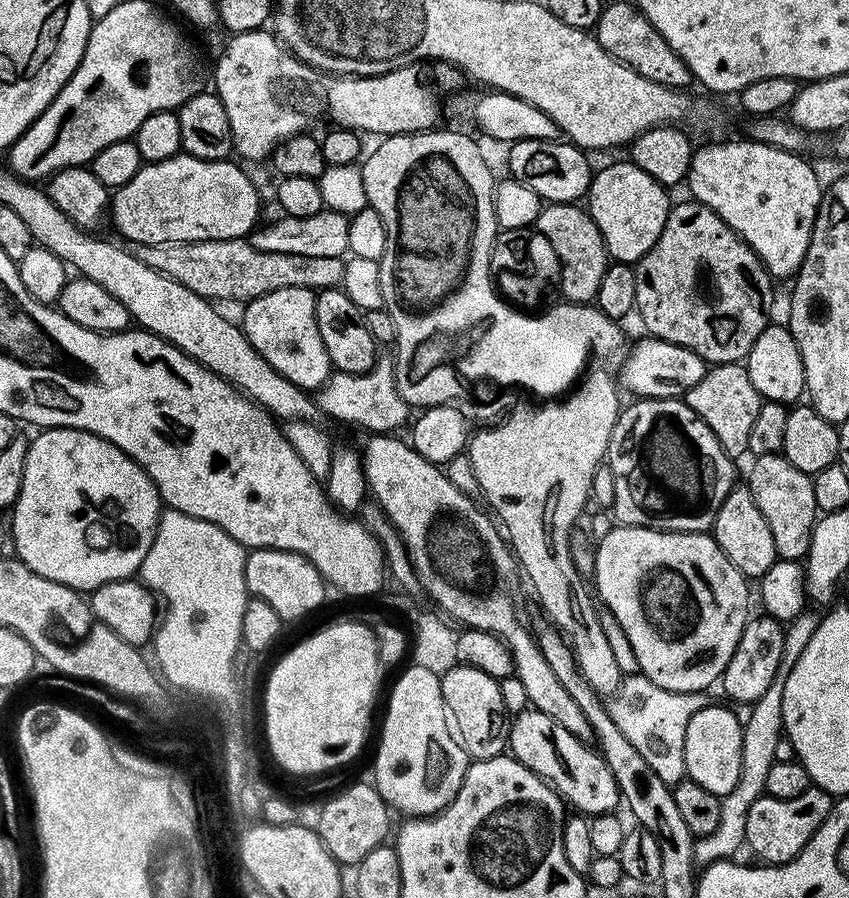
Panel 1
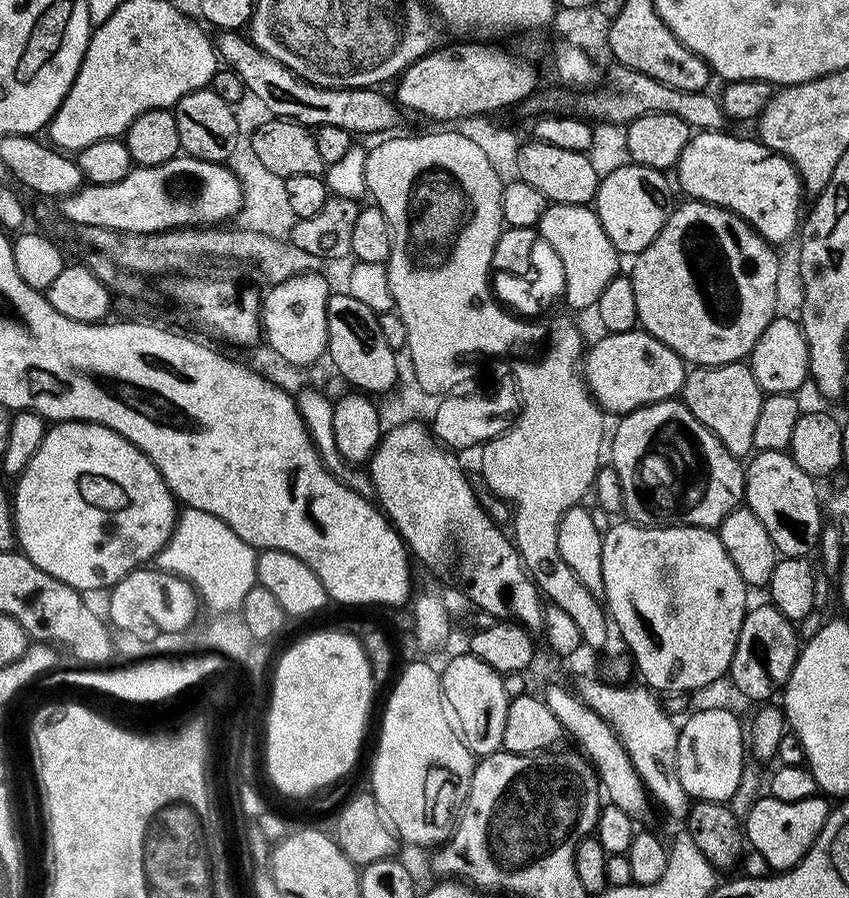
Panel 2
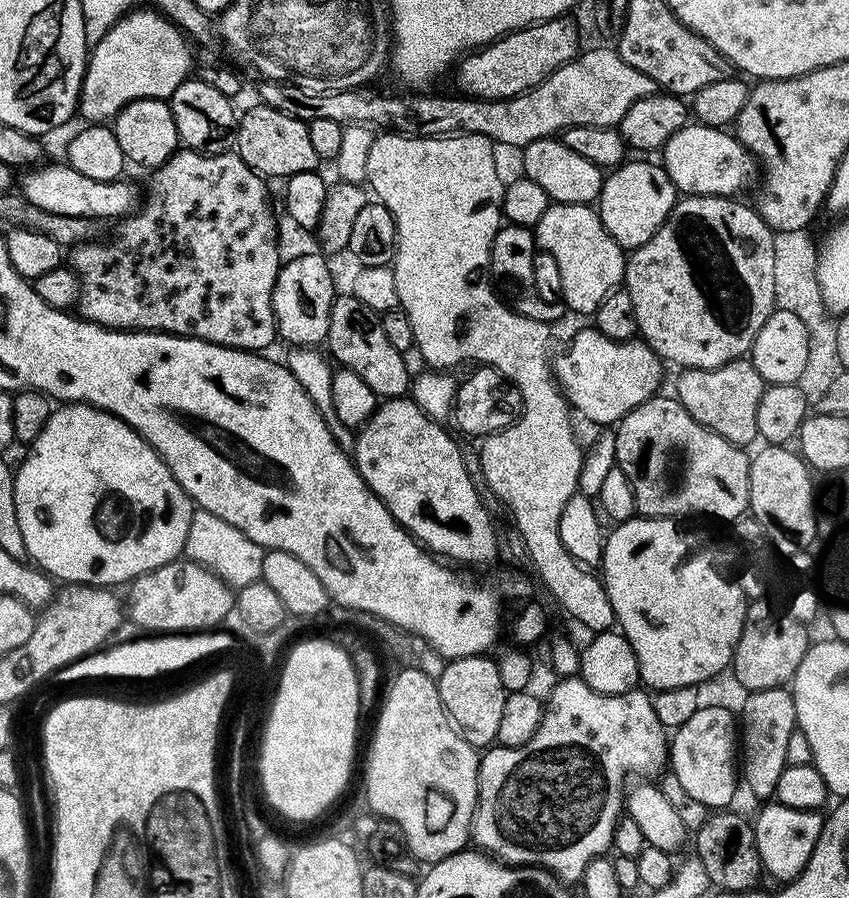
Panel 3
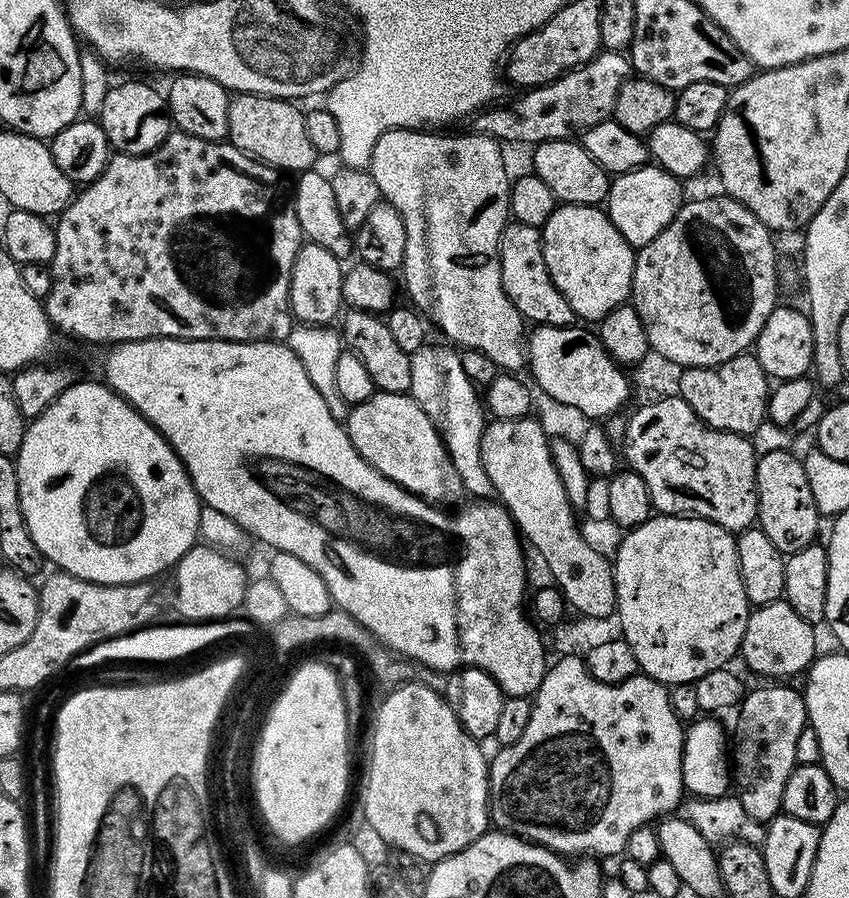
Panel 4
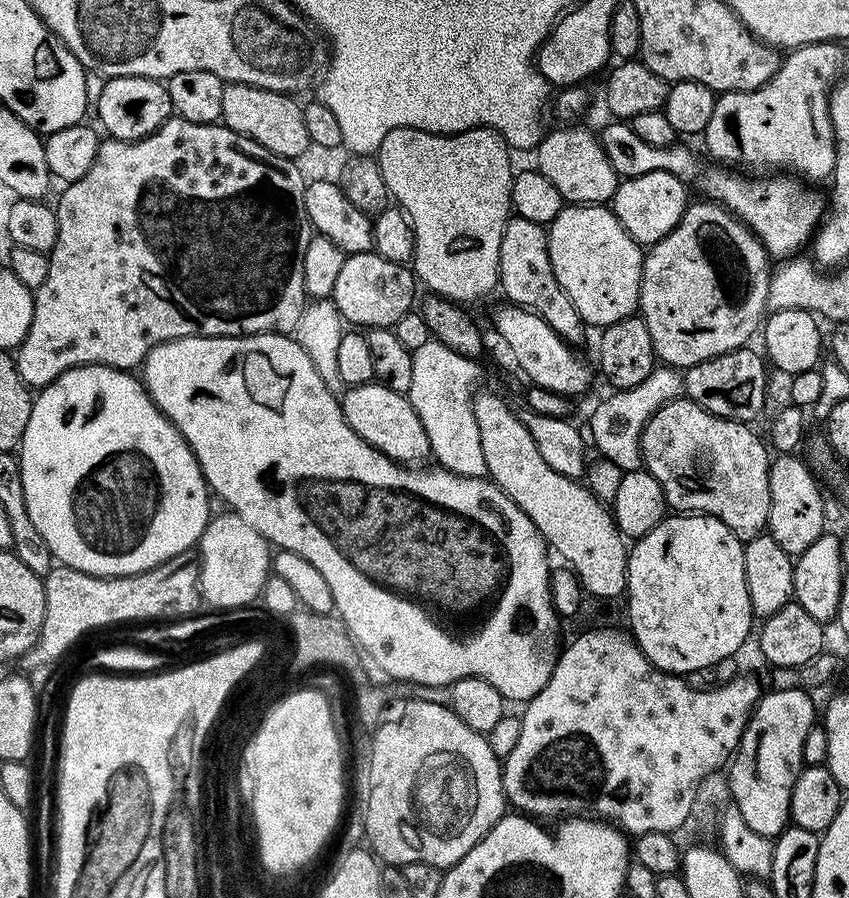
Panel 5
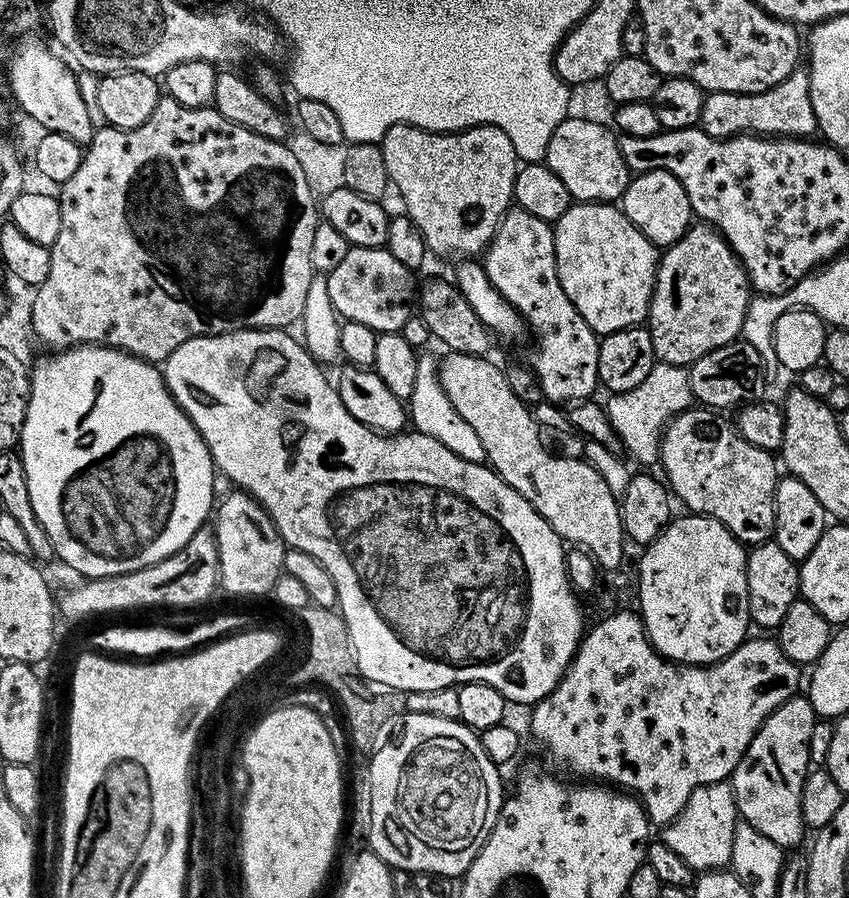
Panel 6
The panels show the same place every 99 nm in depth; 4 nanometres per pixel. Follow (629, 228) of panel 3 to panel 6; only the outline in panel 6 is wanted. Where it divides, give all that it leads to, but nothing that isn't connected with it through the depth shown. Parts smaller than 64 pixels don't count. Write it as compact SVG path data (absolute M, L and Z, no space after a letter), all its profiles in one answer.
M655 168L649 172L642 172L633 175L628 181L628 188L624 191L622 197L622 211L626 219L634 225L651 244L657 246L667 246L678 242L688 232L694 223L694 213L690 206L690 198L674 178L661 168Z

